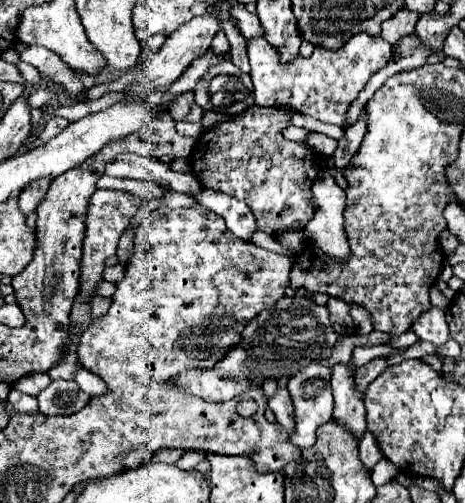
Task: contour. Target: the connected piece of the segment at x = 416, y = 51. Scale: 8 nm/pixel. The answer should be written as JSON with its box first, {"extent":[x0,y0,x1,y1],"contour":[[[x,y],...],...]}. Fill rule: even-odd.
{"extent":[342,34,432,130],"contour":[[[414,34],[402,38],[400,46],[396,46],[394,50],[398,50],[398,62],[390,60],[390,62],[386,64],[386,68],[378,70],[378,72],[370,78],[368,84],[364,86],[364,90],[360,92],[358,98],[352,103],[352,108],[350,108],[348,118],[346,118],[346,126],[344,126],[342,130],[346,130],[346,128],[350,128],[350,126],[356,124],[356,120],[360,118],[360,112],[362,112],[368,100],[372,98],[374,90],[378,90],[378,86],[382,86],[382,82],[384,82],[386,78],[390,78],[392,74],[398,74],[398,72],[402,72],[402,70],[420,68],[422,64],[426,64],[426,58],[432,54],[430,50],[426,50],[426,46],[418,46],[418,42],[414,42]]]}

